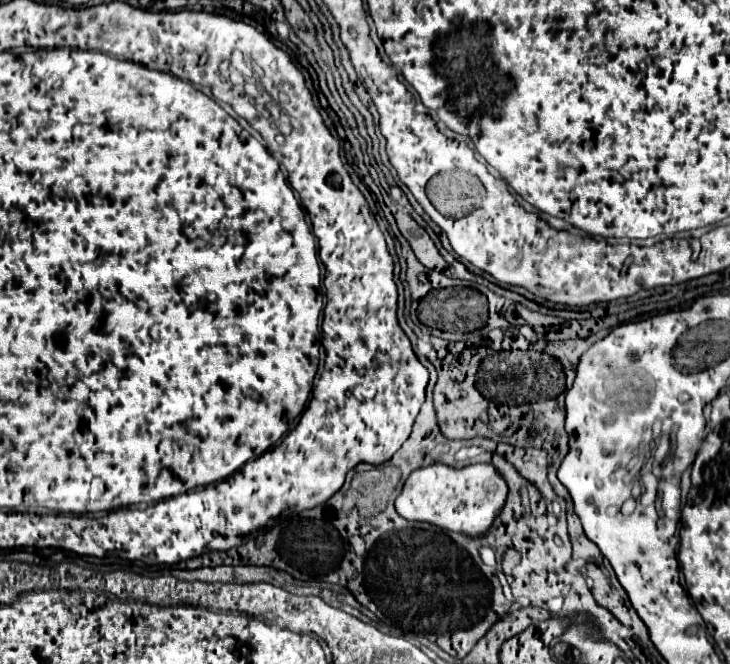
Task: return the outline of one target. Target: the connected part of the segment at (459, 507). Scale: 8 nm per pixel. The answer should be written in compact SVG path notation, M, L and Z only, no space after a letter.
M436 463L414 471L406 479L402 493L396 499L396 509L412 521L428 521L442 529L482 535L490 529L494 517L504 505L504 499L506 481L490 463L468 465L464 469L452 469L444 463Z

